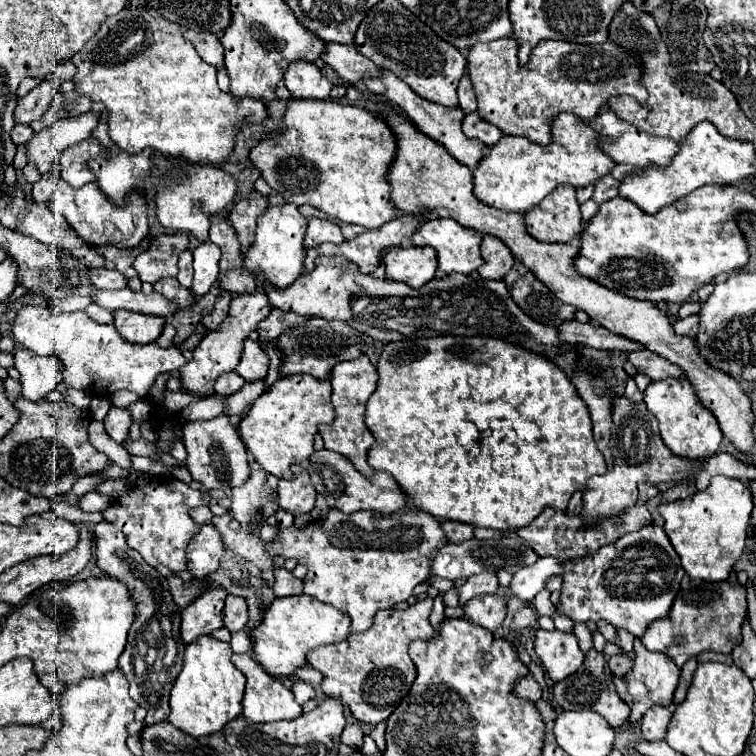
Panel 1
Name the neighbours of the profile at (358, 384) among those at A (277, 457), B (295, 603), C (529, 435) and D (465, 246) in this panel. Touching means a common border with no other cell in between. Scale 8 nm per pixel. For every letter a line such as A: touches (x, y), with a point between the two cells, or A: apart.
A: touches (333, 407)
B: apart
C: touches (365, 421)
D: apart

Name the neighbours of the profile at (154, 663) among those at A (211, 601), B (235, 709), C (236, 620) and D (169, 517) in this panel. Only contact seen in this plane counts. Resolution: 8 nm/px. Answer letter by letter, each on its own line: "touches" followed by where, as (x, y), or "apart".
A: touches (179, 628)
B: touches (175, 681)
C: apart
D: touches (127, 544)

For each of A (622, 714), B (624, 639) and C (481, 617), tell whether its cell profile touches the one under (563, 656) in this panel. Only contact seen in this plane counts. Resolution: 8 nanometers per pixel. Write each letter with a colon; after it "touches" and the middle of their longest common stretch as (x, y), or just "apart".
A: touches (573, 673)
B: apart
C: apart

